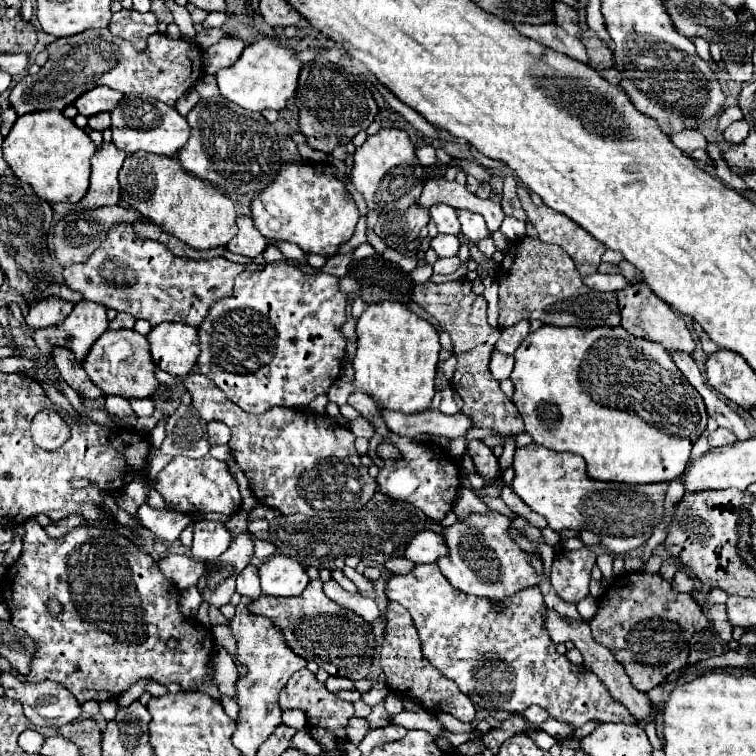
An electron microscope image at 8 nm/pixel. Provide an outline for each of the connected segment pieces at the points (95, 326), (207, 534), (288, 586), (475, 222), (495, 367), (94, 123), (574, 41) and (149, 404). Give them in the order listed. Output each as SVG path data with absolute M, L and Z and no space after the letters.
M78 301L72 313L56 323L56 327L48 327L44 331L32 331L32 339L40 353L46 357L48 365L52 365L50 351L56 345L70 349L76 359L82 363L88 355L92 343L108 329L106 307L102 303L92 301Z
M196 521L194 525L194 543L192 557L198 561L214 561L220 557L228 545L232 543L232 535L222 521Z
M274 555L260 565L260 581L264 595L294 597L306 589L310 579L298 561Z
M458 209L458 219L462 223L462 233L464 237L468 237L470 241L478 243L480 239L488 237L488 229L486 229L486 221L482 215L478 213L472 213L472 211L466 211L466 209Z
M492 351L492 357L490 357L490 371L492 371L492 377L502 381L502 379L508 379L510 373L514 369L514 357L512 355L504 355L500 351Z
M98 113L94 117L88 117L88 127L104 131L110 127L110 113Z
M546 23L546 25L540 25L540 27L516 25L516 29L522 35L526 35L526 37L538 41L538 43L542 43L544 47L550 47L554 51L560 51L560 53L572 57L572 59L578 59L582 63L588 63L588 55L586 55L584 45L580 43L580 39L564 33L562 27L558 27L556 23Z
M144 397L144 399L128 399L130 401L130 407L136 411L138 417L150 417L152 411L154 411L154 401L150 397Z

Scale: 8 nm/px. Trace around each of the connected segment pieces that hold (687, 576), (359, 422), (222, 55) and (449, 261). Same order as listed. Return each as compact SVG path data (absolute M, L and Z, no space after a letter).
M678 569L676 575L674 575L674 579L672 579L672 587L678 593L690 593L696 587L696 581L694 581L692 573L688 573L684 569Z
M358 417L358 419L350 421L350 429L352 429L352 433L354 433L356 437L366 437L366 439L370 439L370 437L374 435L374 427L372 427L364 417Z
M224 37L216 45L202 51L202 65L206 73L218 73L224 67L232 67L238 61L238 55L242 55L244 41L236 37Z
M446 257L446 259L436 259L432 269L434 269L434 273L448 275L448 273L454 273L460 265L462 265L462 261L458 257Z

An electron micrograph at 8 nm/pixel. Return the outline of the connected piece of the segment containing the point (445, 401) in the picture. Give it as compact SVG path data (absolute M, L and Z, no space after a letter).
M445 387L445 396L441 400L439 411L447 415L454 415L461 411L462 406L463 401L456 391L452 387Z

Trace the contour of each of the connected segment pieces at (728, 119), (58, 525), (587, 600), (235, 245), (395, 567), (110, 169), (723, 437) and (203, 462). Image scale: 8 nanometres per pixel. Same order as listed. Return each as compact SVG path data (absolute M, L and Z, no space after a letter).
M730 105L730 107L726 107L724 111L722 111L722 115L720 115L720 121L718 121L718 131L722 133L730 123L734 123L734 121L738 121L742 117L742 111L740 111L740 107L738 105Z
M68 517L68 519L62 519L62 521L54 521L46 527L46 533L50 537L62 537L66 535L68 531L72 531L74 527L82 527L84 525L84 517Z
M586 595L586 597L584 597L576 607L578 607L580 617L582 617L584 621L590 621L592 615L596 613L596 609L598 609L598 601L596 601L592 595Z
M246 215L238 217L238 235L226 245L228 251L244 257L256 257L268 247L268 241L262 237L262 233L254 227L252 219Z
M396 557L396 559L388 559L386 563L382 563L382 567L390 573L408 573L410 567L414 567L414 563L404 557Z
M104 141L100 149L96 149L92 157L92 177L90 189L84 195L84 209L98 209L106 205L116 205L120 199L118 171L124 163L124 151L116 149L112 141Z
M716 429L714 433L710 433L708 435L708 443L710 443L710 447L724 447L724 445L732 445L732 443L736 443L736 435L732 435L730 431L726 431L726 429Z
M210 455L202 459L188 459L188 457L176 457L172 463L166 465L158 473L156 491L170 503L178 505L184 513L224 513L234 515L242 507L242 497L238 491L238 483L228 471L228 465L224 461L216 461Z

